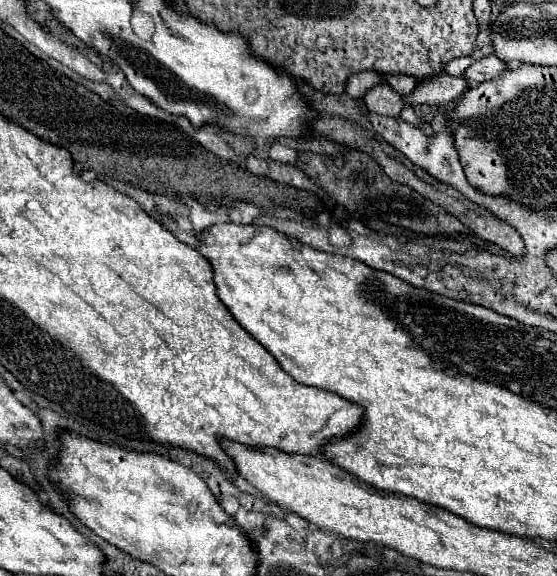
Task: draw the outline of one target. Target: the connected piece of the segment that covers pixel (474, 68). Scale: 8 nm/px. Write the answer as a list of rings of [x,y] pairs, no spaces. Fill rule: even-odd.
[[[491,54],[491,56],[481,58],[481,60],[477,60],[475,64],[471,64],[471,66],[463,72],[463,78],[465,78],[469,84],[473,82],[473,86],[475,86],[475,84],[487,82],[487,80],[491,80],[491,78],[497,78],[499,74],[505,72],[505,68],[507,68],[507,66],[503,66],[503,62],[499,62],[499,58],[493,58],[493,54]]]

